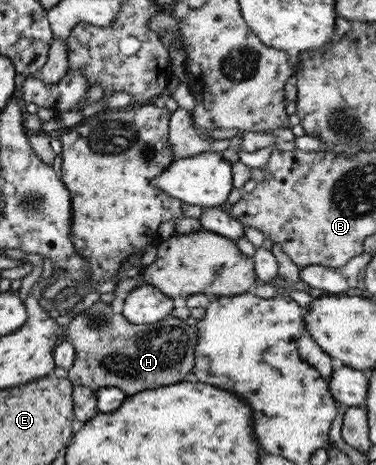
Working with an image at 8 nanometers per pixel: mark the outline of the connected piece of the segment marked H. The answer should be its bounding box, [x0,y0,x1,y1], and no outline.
[65,300,197,397]

